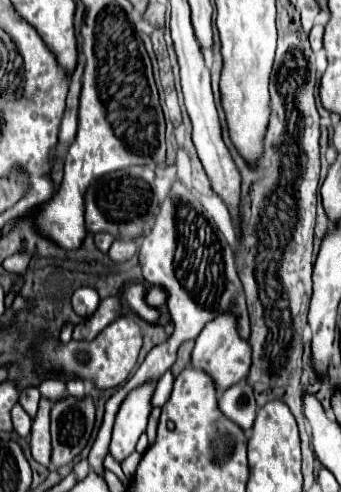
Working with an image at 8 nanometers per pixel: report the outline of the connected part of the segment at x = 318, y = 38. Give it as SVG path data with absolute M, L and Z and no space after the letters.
M314 25L312 31L310 31L310 45L314 51L319 51L323 48L323 35L324 35L324 26Z

